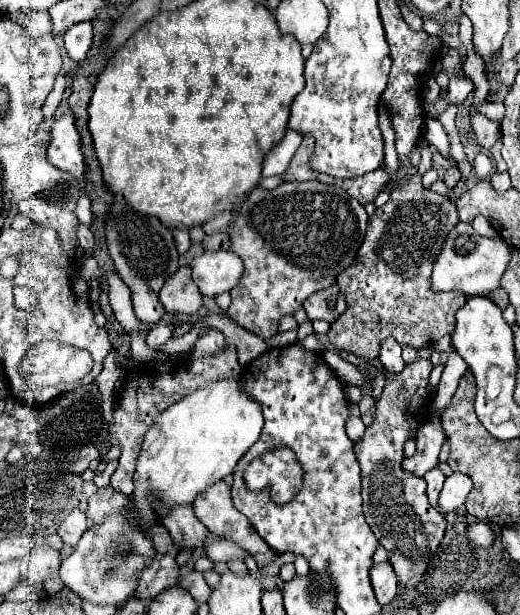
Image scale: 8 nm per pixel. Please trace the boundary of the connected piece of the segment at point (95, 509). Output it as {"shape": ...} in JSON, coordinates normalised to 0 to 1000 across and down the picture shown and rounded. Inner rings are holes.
{"shape":[[[202,790],[202,793],[190,793],[175,810],[171,810],[171,842],[183,849],[183,852],[194,852],[210,836],[233,829],[233,826],[244,826],[252,823],[248,810],[233,800],[221,800],[213,790]]]}

